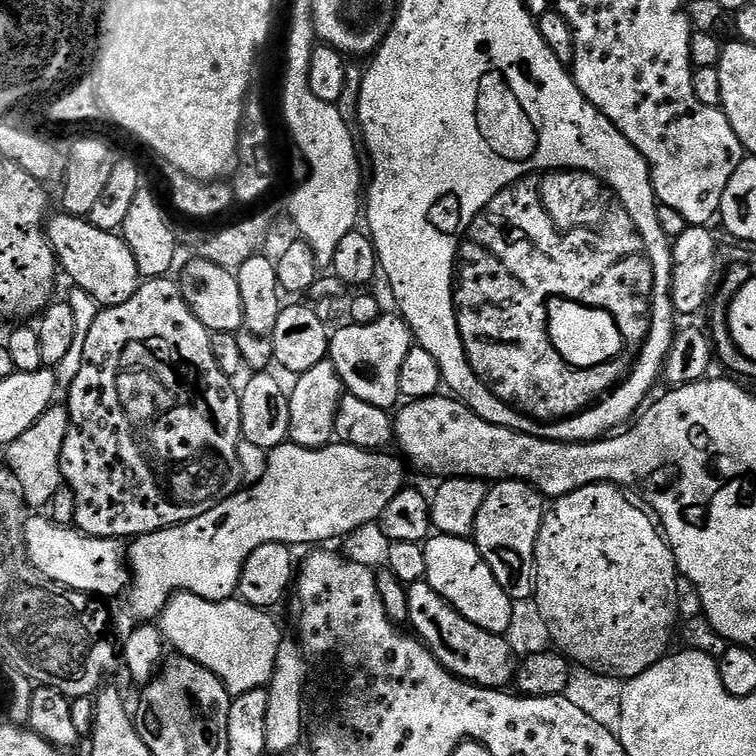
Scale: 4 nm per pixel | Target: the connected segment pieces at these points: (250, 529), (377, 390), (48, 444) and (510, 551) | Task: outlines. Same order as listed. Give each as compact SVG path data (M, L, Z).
M291 442L278 445L278 447L268 452L266 474L262 474L262 478L257 484L241 487L240 491L235 492L230 498L226 498L226 502L216 504L214 510L206 510L206 514L198 514L198 518L194 518L190 522L176 524L173 528L163 528L145 536L137 536L131 541L132 549L129 547L126 552L126 563L130 569L130 587L126 592L126 601L128 600L129 606L132 607L133 614L140 616L136 618L144 622L155 621L178 592L198 594L198 598L206 598L214 602L231 600L237 595L240 587L240 575L244 569L246 558L250 558L250 554L254 554L254 550L258 550L258 546L266 546L267 544L286 544L289 546L312 544L308 546L320 546L323 545L320 544L323 540L336 540L339 536L348 538L352 535L352 532L358 530L360 527L379 521L381 514L386 510L386 506L394 498L394 494L398 494L400 489L405 487L406 484L403 466L394 457L387 456L388 454L384 450L359 448L347 442L331 442L323 448L303 448Z
M381 314L369 324L345 324L345 328L331 333L328 355L347 395L362 398L362 402L370 402L370 406L395 409L396 400L401 399L398 376L402 374L402 362L406 362L406 354L414 347L414 337L404 317Z
M53 403L51 408L22 434L12 444L7 445L8 464L16 475L15 487L18 489L23 503L32 510L44 510L52 503L52 499L62 487L60 463L62 462L62 448L70 430L70 414L63 403Z
M498 480L489 487L486 502L482 502L482 510L478 510L474 543L482 554L486 566L490 566L490 574L498 578L498 586L506 590L511 600L531 600L536 594L536 543L540 527L544 521L546 498L534 486L521 480Z

